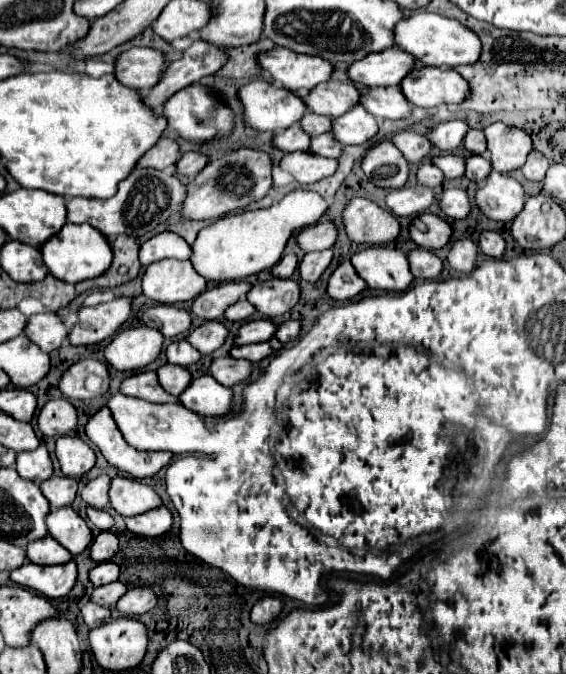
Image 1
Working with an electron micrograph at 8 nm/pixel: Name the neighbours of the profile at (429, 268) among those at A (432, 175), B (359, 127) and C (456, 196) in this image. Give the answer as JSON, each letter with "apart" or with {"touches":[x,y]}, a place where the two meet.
{"A":"apart","B":"apart","C":"apart"}

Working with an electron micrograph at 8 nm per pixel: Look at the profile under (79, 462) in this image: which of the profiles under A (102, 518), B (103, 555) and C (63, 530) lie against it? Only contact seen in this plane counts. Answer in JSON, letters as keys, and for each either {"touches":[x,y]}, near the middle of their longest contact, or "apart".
{"A":"apart","B":"apart","C":"apart"}

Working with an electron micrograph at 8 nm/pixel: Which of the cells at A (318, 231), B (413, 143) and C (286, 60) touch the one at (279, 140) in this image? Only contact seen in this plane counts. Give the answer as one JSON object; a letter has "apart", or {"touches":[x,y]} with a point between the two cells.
{"A":"apart","B":"apart","C":"apart"}

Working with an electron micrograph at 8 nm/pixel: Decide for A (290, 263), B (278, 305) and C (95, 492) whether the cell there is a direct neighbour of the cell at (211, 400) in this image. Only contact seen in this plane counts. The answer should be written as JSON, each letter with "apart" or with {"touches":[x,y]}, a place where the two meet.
{"A":"apart","B":"apart","C":"apart"}

